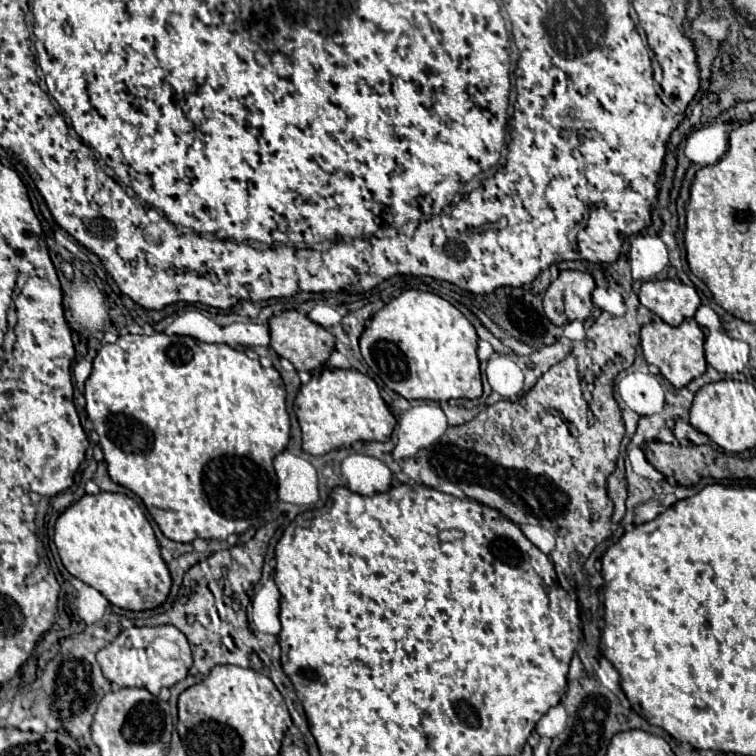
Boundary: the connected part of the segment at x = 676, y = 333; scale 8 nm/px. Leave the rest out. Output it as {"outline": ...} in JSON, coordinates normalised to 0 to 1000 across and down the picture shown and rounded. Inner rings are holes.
{"outline":[[[865,421],[860,429],[849,431],[847,439],[849,447],[849,463],[852,463],[852,476],[857,481],[865,481],[873,495],[892,511],[902,513],[913,503],[929,497],[934,492],[934,474],[931,474],[931,439],[923,431],[918,421],[905,423],[899,431],[886,431],[876,426],[873,421]]]}

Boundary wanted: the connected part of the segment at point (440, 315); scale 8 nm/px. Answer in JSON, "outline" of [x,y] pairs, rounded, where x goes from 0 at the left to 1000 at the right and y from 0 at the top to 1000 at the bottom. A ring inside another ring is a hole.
{"outline":[[[537,384],[503,413],[476,444],[476,463],[492,492],[537,529],[603,529],[635,526],[635,479],[630,471],[632,442],[619,421],[587,394]]]}

